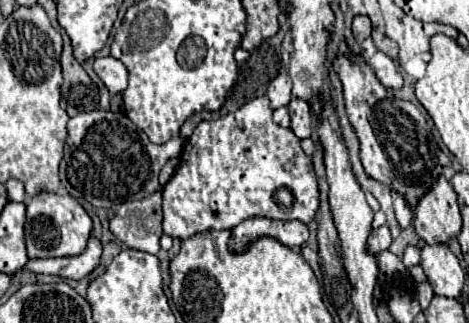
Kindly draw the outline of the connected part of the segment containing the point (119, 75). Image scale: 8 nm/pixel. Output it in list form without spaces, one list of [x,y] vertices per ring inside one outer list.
[[[97,57],[93,63],[95,73],[101,77],[101,81],[105,83],[105,87],[109,89],[109,93],[121,93],[123,87],[127,87],[127,69],[123,67],[123,63],[115,57]]]

